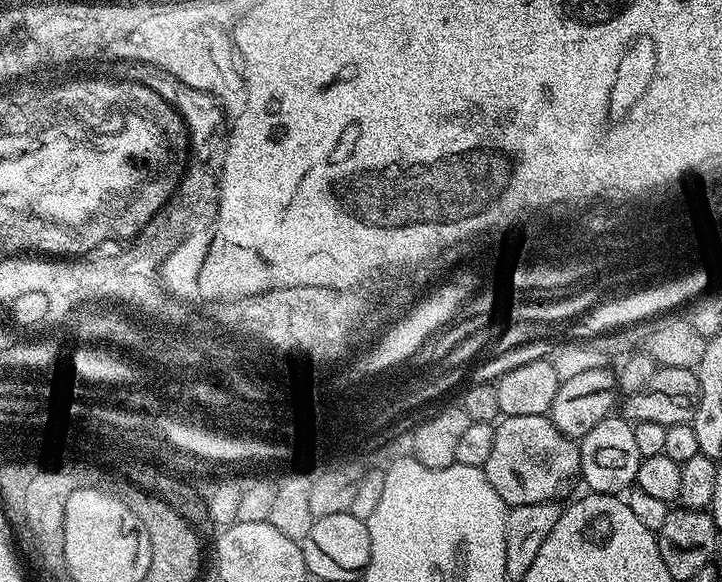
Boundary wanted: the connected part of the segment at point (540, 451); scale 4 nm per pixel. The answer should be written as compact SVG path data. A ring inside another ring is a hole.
M522 414L504 416L495 425L494 446L484 463L484 473L498 490L504 503L541 504L547 500L559 501L580 476L580 445L572 437L562 434L547 415Z

